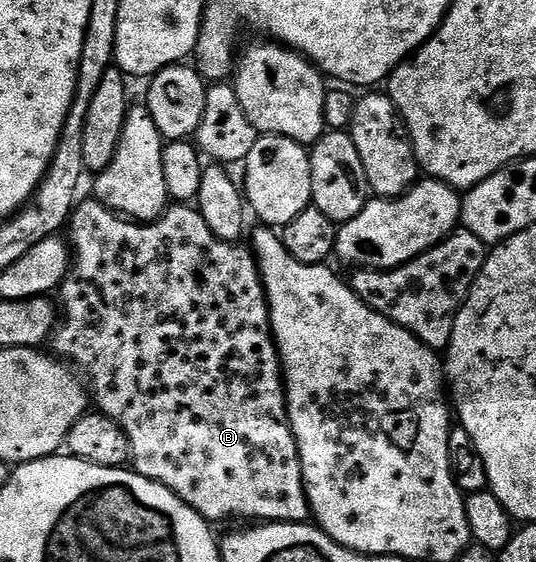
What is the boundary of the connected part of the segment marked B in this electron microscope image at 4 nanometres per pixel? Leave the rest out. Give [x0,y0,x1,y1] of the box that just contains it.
[52,197,311,525]

